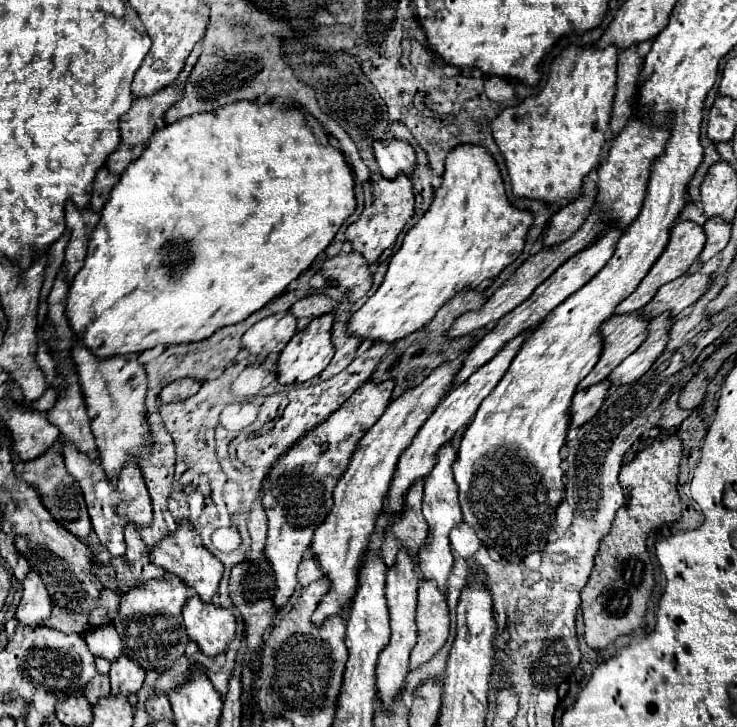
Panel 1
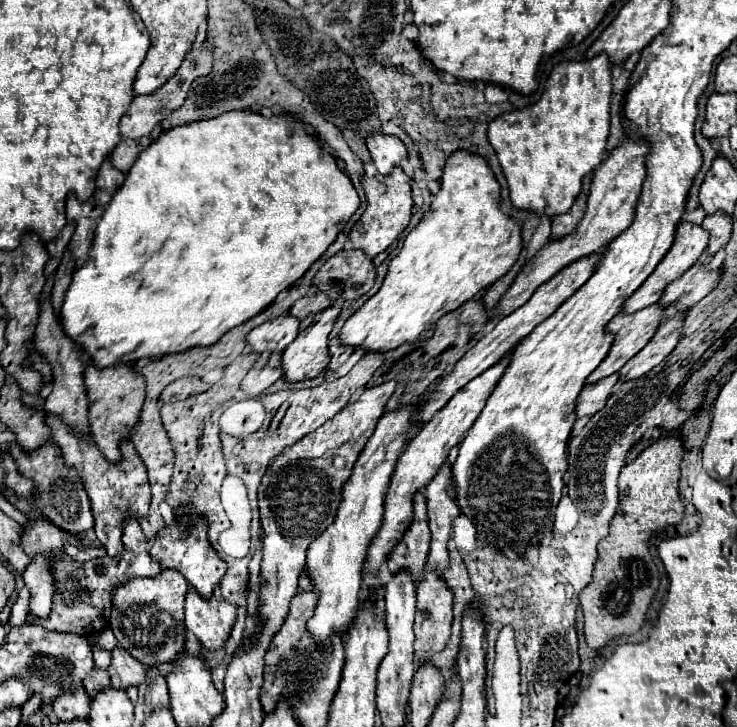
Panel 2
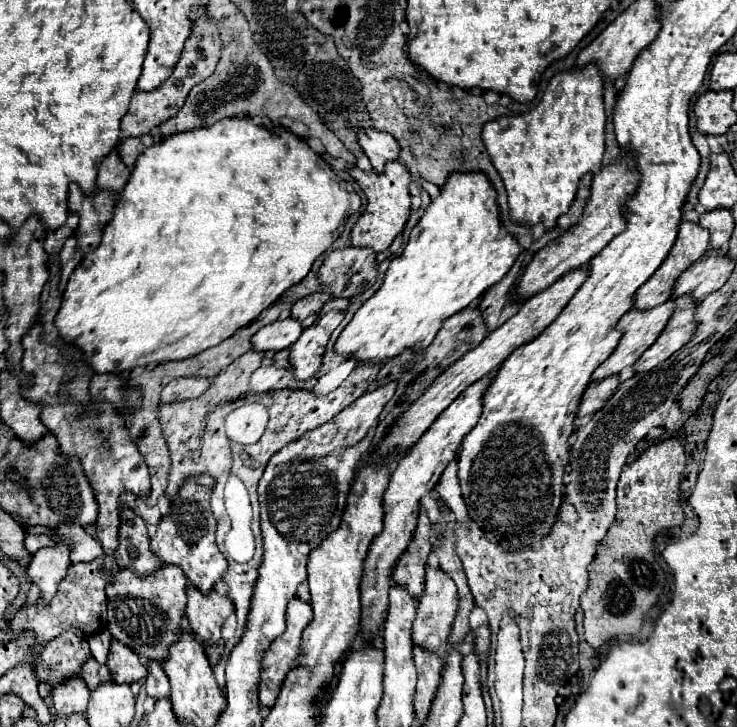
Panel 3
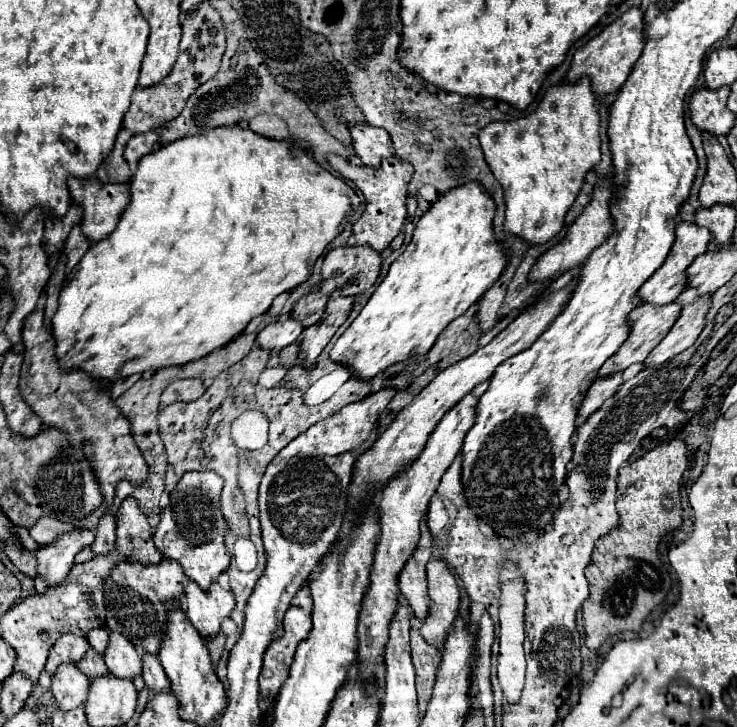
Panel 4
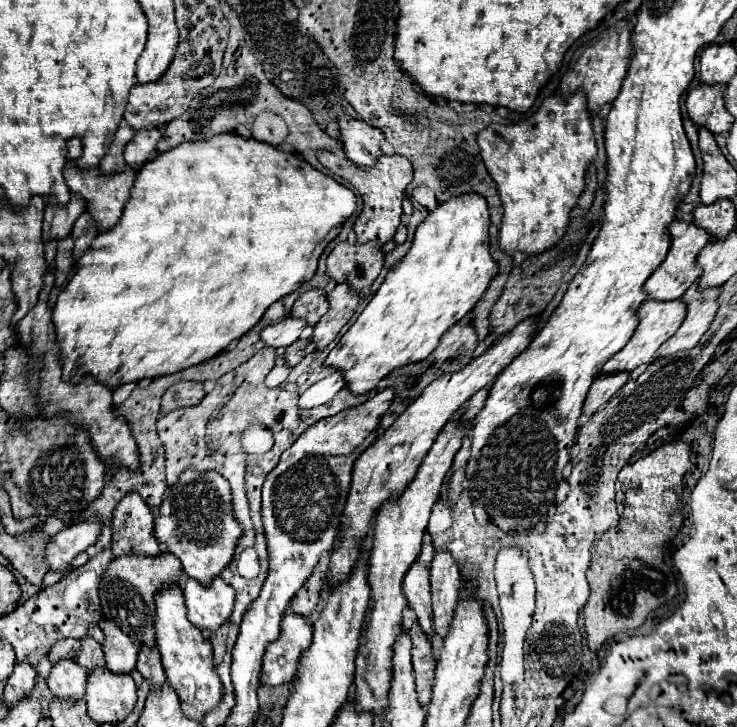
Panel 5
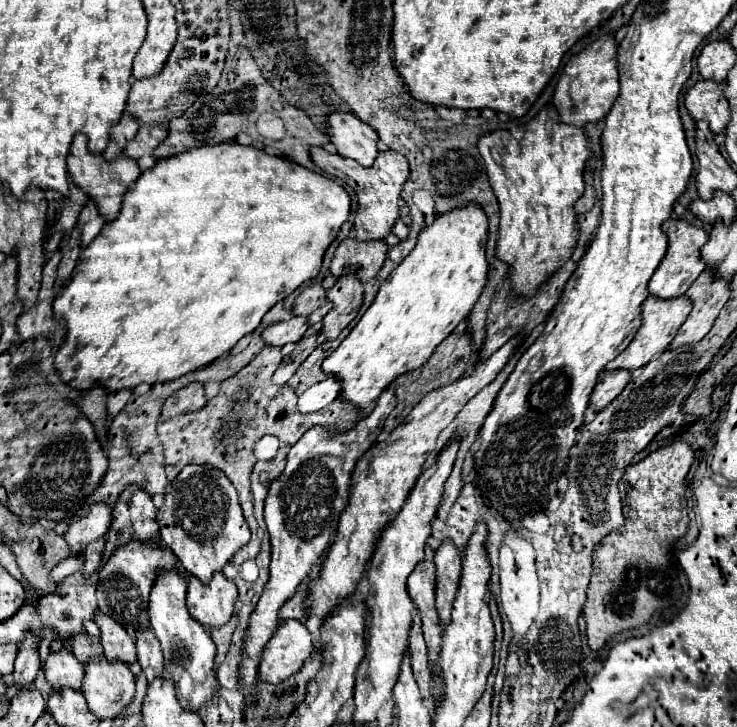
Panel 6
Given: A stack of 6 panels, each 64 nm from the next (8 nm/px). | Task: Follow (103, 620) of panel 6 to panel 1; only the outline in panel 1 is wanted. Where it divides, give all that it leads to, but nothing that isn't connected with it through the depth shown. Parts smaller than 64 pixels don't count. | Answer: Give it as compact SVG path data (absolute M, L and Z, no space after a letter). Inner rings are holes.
M120 654L116 662L110 668L110 682L112 682L112 694L136 694L140 686L144 684L144 668L140 668L136 662L132 662L128 656Z

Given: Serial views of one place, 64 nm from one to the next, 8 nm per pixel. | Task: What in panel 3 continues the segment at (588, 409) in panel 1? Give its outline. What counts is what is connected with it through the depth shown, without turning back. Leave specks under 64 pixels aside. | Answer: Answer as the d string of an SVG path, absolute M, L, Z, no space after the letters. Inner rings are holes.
M618 374L608 376L608 378L604 378L602 382L596 382L596 380L594 380L594 382L586 388L586 392L584 392L584 396L582 396L578 416L592 416L594 412L598 412L598 408L616 392L618 384L620 384Z

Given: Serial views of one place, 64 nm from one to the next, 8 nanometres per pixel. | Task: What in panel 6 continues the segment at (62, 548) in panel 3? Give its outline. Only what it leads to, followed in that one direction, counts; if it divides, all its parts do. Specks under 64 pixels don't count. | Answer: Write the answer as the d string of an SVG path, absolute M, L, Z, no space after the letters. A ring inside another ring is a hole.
M104 502L92 504L90 512L84 518L70 524L64 538L68 540L68 544L72 544L72 548L76 548L76 552L82 552L98 536L104 536L110 524L112 524L112 508Z

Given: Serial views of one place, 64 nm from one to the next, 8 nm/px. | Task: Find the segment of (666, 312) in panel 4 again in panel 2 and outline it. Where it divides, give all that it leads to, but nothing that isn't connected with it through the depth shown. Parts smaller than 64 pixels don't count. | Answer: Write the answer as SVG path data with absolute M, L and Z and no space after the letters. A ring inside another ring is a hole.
M654 304L634 314L618 314L608 324L608 332L612 332L616 340L608 356L602 360L602 364L586 378L586 384L592 384L610 374L616 374L630 358L634 358L656 334L664 312L666 308Z

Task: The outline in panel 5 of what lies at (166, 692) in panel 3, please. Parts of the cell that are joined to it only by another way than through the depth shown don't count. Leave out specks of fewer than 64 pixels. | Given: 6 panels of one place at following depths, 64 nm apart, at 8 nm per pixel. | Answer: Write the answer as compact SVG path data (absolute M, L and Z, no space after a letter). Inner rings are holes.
M140 646L140 656L138 656L138 670L140 674L152 684L162 684L166 682L166 674L160 662L160 652L158 646Z

